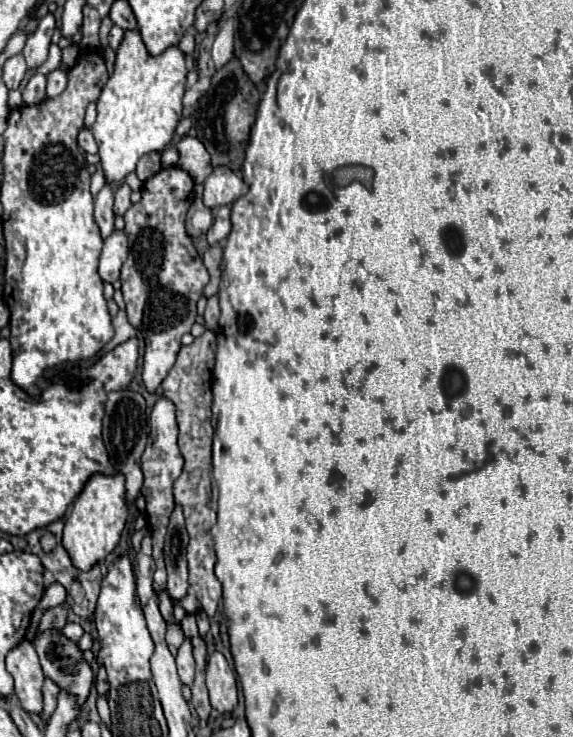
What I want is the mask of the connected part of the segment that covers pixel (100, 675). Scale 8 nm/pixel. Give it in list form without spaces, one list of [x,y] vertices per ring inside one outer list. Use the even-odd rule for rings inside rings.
[[[103,666],[99,667],[98,673],[96,674],[95,686],[100,695],[105,697],[108,696],[110,685],[107,679],[106,670]]]

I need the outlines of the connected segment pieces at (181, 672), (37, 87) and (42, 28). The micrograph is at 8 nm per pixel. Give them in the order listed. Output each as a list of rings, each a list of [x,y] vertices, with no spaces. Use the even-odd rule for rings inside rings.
[[[186,640],[178,648],[176,666],[178,666],[178,676],[180,676],[182,684],[192,686],[192,682],[194,682],[194,656],[192,656],[192,644],[190,644],[190,640]]]
[[[36,74],[22,88],[22,102],[24,104],[38,104],[44,98],[46,98],[46,76],[44,74]]]
[[[48,12],[44,18],[38,20],[36,30],[32,34],[28,34],[26,46],[22,50],[22,54],[24,54],[26,62],[28,62],[28,68],[36,68],[36,66],[40,66],[46,60],[48,48],[50,48],[50,38],[52,38],[54,28],[56,28],[56,20]]]

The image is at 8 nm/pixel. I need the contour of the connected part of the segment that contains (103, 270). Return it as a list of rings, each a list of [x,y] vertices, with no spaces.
[[[112,232],[104,240],[102,256],[100,256],[100,278],[102,282],[116,282],[120,278],[120,268],[128,254],[128,242],[124,232]]]

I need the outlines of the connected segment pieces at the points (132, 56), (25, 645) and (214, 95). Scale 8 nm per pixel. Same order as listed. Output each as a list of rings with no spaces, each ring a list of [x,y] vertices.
[[[126,32],[118,52],[116,52],[116,66],[114,74],[106,82],[100,98],[98,98],[98,116],[92,126],[94,138],[98,142],[98,156],[104,168],[106,184],[112,188],[118,188],[124,184],[124,178],[136,170],[138,160],[144,154],[150,152],[162,152],[174,138],[174,130],[182,118],[182,96],[186,92],[186,56],[180,52],[180,48],[172,46],[160,56],[150,56],[142,36],[138,32]]]
[[[22,640],[6,654],[6,670],[16,684],[16,696],[26,712],[42,712],[42,684],[44,674],[30,640]]]
[[[234,58],[212,76],[210,90],[200,98],[196,110],[196,132],[198,140],[206,146],[212,166],[228,166],[234,172],[242,170],[244,152],[250,140],[250,128],[256,120],[260,94],[256,86],[246,78],[240,62]]]

